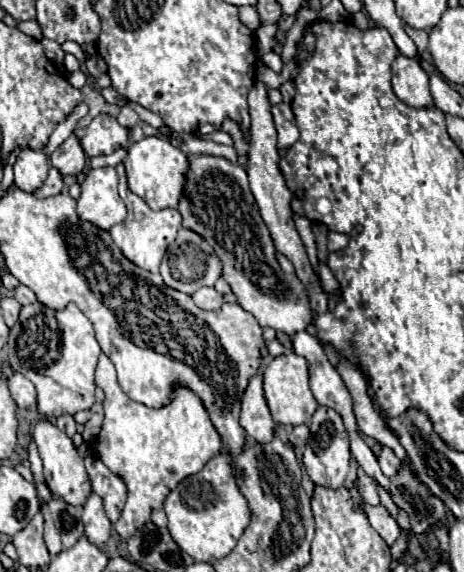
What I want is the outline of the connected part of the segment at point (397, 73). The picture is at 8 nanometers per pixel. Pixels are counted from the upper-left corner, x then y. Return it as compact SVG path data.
M399 56L393 62L393 92L399 100L413 108L433 108L433 98L427 86L427 74L419 70L419 62Z

